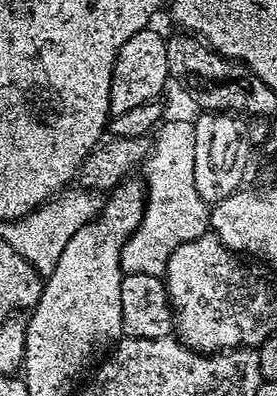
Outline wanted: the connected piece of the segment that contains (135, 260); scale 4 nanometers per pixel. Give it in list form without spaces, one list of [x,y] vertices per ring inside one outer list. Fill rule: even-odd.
[[[162,123],[163,131],[154,139],[153,149],[145,159],[147,178],[145,193],[147,210],[143,214],[143,223],[121,252],[121,264],[124,274],[166,275],[169,258],[181,244],[189,244],[197,236],[208,233],[209,208],[197,196],[197,184],[193,180],[193,148],[195,147],[195,123]]]

